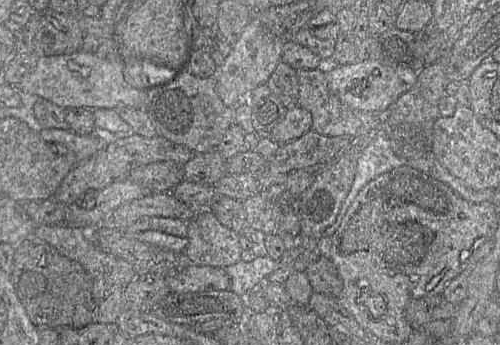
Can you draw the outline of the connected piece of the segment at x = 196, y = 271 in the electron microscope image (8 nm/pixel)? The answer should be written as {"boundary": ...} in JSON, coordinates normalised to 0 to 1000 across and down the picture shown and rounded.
{"boundary":[[[378,765],[330,806],[350,849],[454,841],[460,832],[460,806],[448,777],[424,771]]]}

